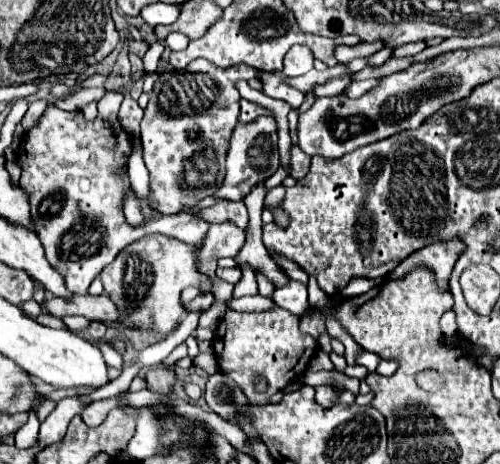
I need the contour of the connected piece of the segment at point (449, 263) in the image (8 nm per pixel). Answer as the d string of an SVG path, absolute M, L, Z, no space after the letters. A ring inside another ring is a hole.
M459 240L435 242L433 246L427 246L425 250L419 250L413 256L409 256L407 260L403 260L399 264L399 268L395 268L393 274L389 274L389 280L401 280L411 270L415 270L417 266L423 266L423 268L429 268L435 274L437 288L441 292L447 292L451 270L453 270L461 252L463 252L463 244Z

